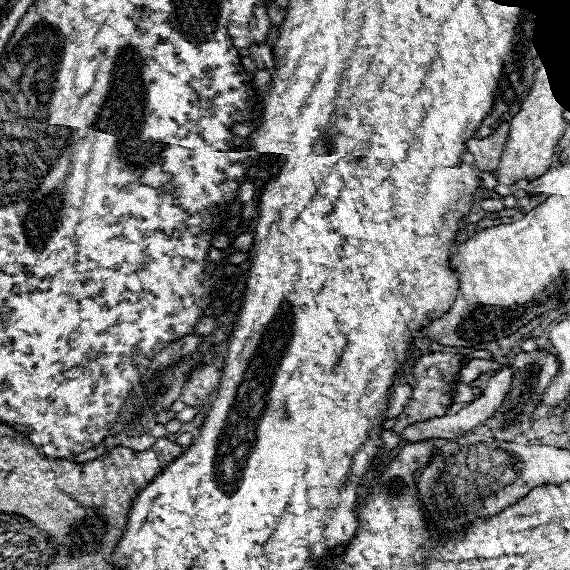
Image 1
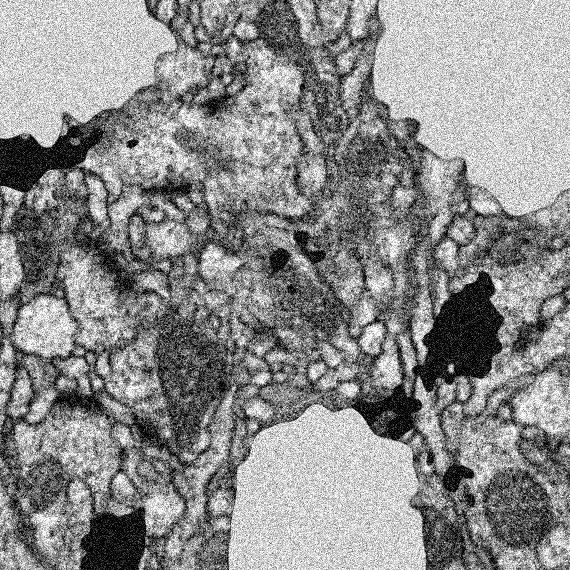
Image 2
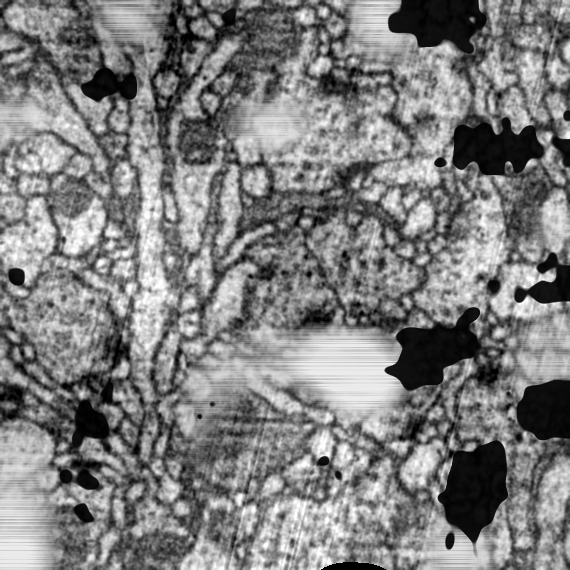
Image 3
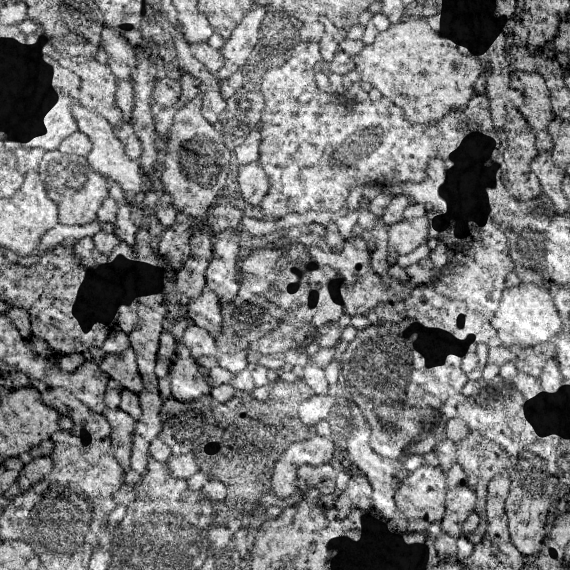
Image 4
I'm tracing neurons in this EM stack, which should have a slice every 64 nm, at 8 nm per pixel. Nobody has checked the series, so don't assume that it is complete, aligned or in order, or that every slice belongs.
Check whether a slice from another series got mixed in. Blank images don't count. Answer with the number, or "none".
1

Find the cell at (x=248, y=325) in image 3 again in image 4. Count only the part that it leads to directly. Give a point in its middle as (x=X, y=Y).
(x=324, y=307)

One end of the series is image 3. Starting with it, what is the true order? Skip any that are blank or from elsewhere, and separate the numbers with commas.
3, 4, 2

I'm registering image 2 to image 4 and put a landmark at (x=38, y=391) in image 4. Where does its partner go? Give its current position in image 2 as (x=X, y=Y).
(x=535, y=381)

